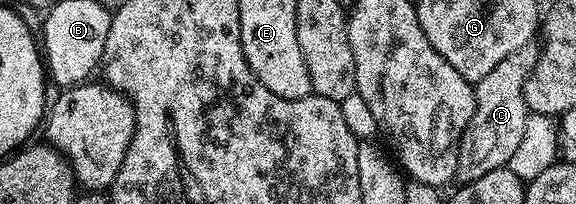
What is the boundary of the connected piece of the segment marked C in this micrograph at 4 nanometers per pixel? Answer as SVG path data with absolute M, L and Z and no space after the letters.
M535 39L526 42L526 46L518 46L514 54L506 54L486 78L475 81L476 112L466 126L464 136L460 139L457 177L467 182L482 178L482 174L490 174L490 170L505 167L510 158L514 158L514 150L518 150L518 142L522 142L526 130L526 118L530 115L524 101L524 83L532 67L540 57L540 44Z

